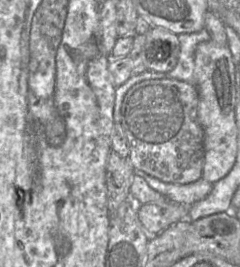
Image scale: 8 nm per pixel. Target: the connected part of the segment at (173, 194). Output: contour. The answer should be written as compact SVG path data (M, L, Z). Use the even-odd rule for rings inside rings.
M135 171L135 175L143 177L151 188L163 194L173 203L192 205L207 197L213 188L211 182L202 178L188 184L175 184L163 182L142 171Z

